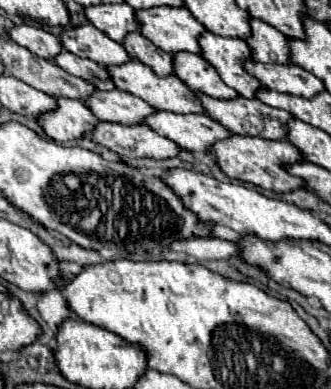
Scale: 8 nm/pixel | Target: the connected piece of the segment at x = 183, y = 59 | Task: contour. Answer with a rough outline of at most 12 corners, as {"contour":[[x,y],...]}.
{"contour":[[175,53],[175,75],[215,99],[239,97],[201,55]]}

